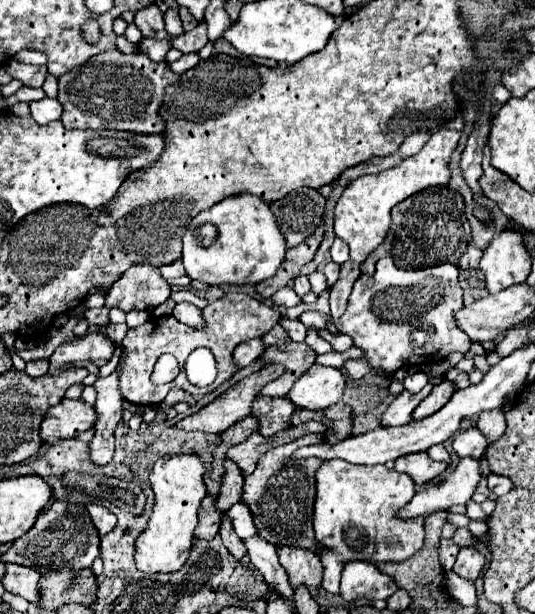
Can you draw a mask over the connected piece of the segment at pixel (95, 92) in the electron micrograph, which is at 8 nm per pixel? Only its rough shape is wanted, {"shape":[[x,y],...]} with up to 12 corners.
{"shape":[[118,48],[58,78],[66,128],[164,132],[168,62]]}

